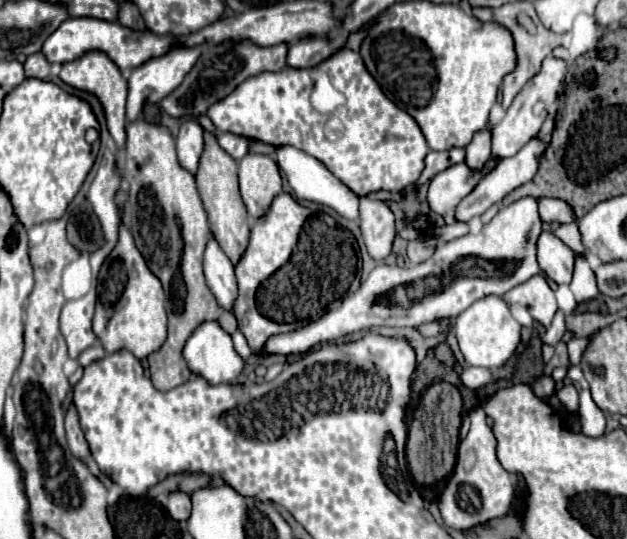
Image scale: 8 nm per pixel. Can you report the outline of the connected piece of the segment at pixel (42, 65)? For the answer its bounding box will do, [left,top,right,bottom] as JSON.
[24,53,50,79]

